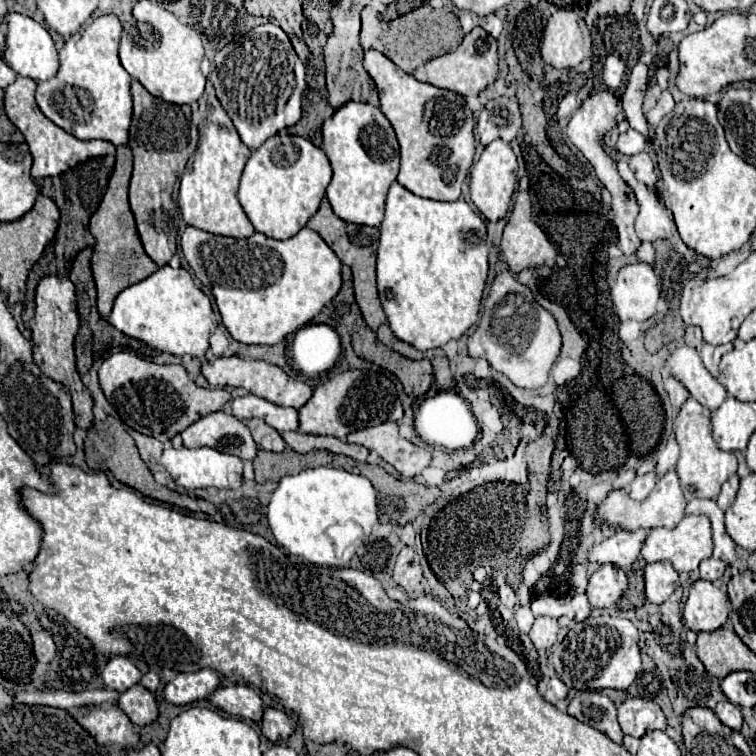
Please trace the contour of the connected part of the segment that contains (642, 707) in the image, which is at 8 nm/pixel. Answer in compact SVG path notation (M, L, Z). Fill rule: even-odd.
M627 698L619 706L619 726L623 734L629 734L633 738L641 738L643 734L651 730L665 730L667 720L663 710L653 702L645 698Z

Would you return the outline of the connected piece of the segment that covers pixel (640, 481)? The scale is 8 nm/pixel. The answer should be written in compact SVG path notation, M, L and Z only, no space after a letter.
M649 472L643 476L637 476L631 484L629 484L629 496L633 496L633 500L645 500L649 496L649 492L655 488L659 476L657 472Z

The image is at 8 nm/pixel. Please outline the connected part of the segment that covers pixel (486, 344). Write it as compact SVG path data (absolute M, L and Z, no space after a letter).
M501 272L491 284L481 322L467 348L469 356L485 358L491 368L505 374L517 388L535 390L547 382L549 370L561 352L561 332L553 314L533 298L531 290L511 272Z

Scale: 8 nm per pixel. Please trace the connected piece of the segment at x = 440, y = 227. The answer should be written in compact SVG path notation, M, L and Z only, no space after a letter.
M393 182L387 194L385 220L380 225L379 247L377 248L376 280L383 310L387 314L393 334L425 352L441 348L449 340L459 340L477 320L479 304L487 280L487 230L483 220L463 202L435 202L415 196L399 182Z

